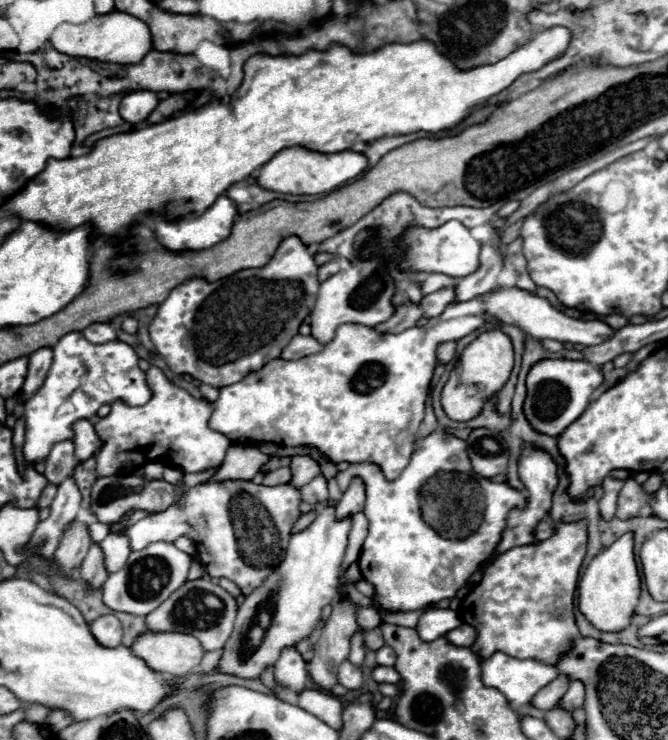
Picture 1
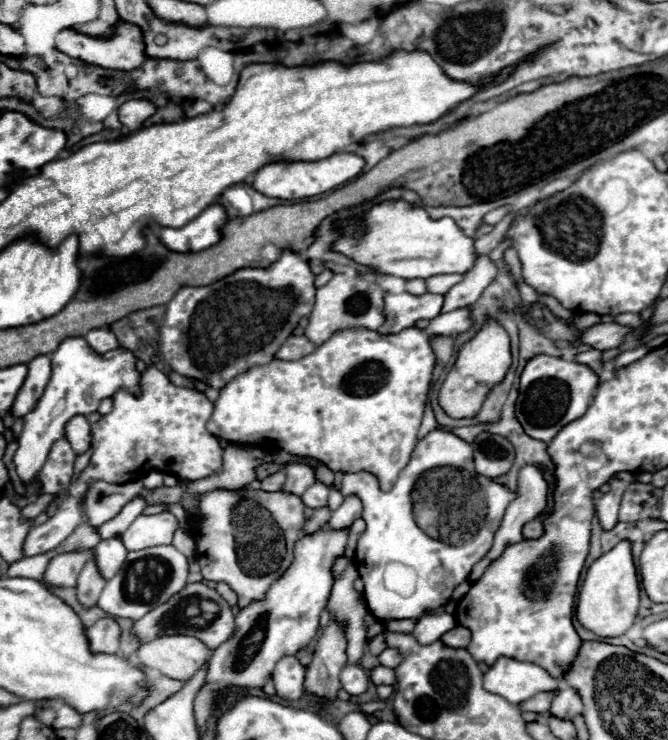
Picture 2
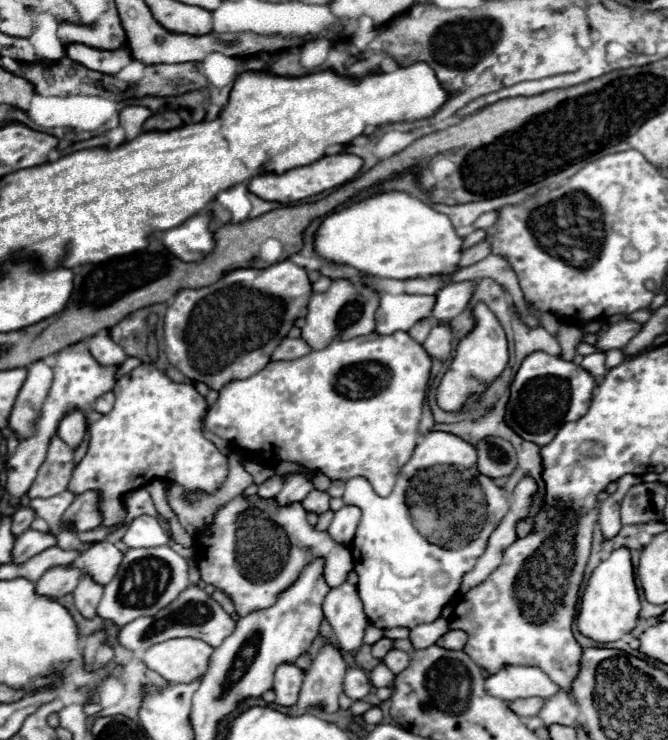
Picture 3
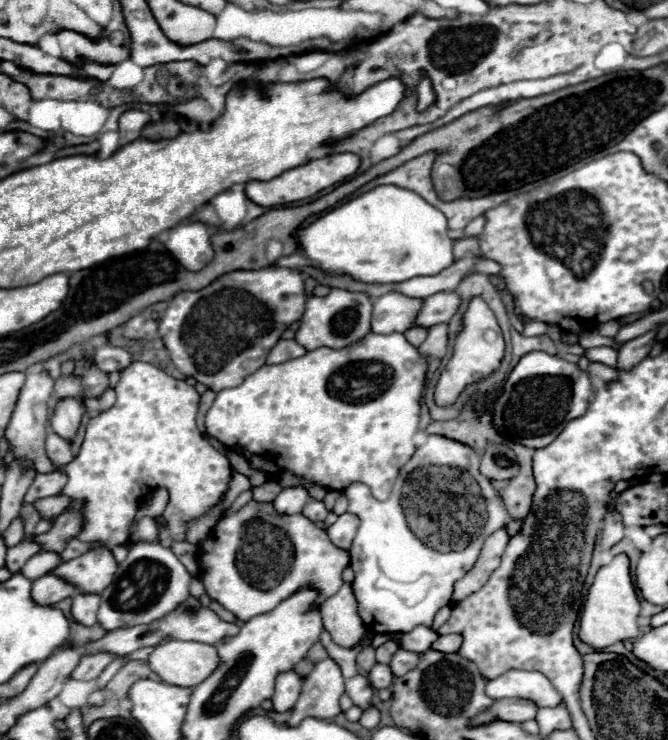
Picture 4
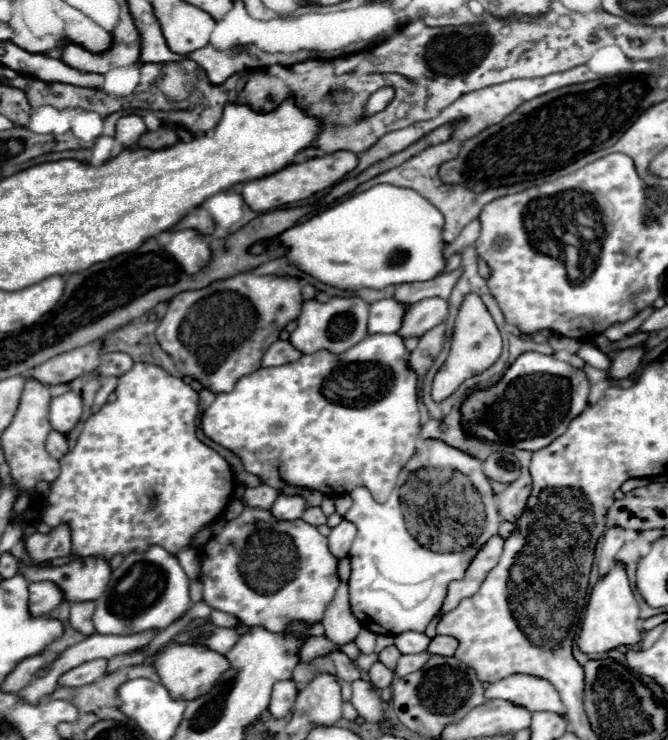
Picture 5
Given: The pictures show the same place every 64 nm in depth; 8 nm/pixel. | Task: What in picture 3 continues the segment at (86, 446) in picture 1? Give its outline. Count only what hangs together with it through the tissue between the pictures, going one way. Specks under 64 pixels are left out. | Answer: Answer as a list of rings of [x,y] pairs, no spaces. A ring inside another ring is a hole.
[[[74,410],[70,414],[66,414],[58,428],[56,428],[56,436],[60,436],[70,448],[76,448],[82,442],[84,436],[84,428],[86,428],[86,418],[82,410]]]

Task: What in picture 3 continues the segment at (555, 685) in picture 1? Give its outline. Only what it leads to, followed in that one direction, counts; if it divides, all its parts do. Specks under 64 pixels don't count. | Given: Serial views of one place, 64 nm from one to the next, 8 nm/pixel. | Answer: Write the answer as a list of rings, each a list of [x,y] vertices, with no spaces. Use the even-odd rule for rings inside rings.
[[[518,698],[510,702],[510,710],[516,716],[536,716],[542,706],[544,706],[544,700],[540,698]]]

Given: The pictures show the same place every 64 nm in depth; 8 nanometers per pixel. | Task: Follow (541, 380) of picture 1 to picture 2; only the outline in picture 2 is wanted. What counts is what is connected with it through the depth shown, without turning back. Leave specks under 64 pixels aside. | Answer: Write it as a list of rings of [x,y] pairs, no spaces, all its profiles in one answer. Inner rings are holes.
[[[538,354],[528,360],[528,364],[520,374],[516,418],[524,426],[530,438],[550,442],[562,426],[586,414],[590,406],[590,396],[594,396],[596,386],[598,386],[598,376],[588,366],[578,362],[568,362],[564,358]]]

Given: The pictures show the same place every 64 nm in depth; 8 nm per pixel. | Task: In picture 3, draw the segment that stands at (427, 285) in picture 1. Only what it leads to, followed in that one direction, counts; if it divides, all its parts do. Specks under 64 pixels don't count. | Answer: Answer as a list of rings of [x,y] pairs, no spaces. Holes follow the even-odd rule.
[[[488,254],[488,256],[486,256],[484,260],[480,260],[478,264],[468,266],[468,268],[456,272],[452,280],[464,282],[464,280],[478,280],[478,278],[486,278],[486,276],[492,278],[492,280],[496,280],[498,284],[502,284],[502,286],[510,292],[510,296],[514,296],[514,306],[516,306],[516,310],[520,312],[520,318],[522,318],[530,328],[540,326],[540,322],[526,312],[526,304],[524,304],[522,290],[520,290],[520,286],[518,286],[516,274],[512,272],[510,264],[508,264],[504,258],[494,256],[494,254]]]

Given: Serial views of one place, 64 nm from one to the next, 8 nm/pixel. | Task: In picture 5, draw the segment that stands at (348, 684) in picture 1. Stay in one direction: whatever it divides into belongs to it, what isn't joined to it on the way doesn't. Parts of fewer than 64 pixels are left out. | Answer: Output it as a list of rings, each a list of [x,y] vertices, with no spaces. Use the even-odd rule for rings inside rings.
[[[368,680],[352,682],[352,700],[354,708],[366,722],[382,722],[384,720],[384,702],[378,690]]]

